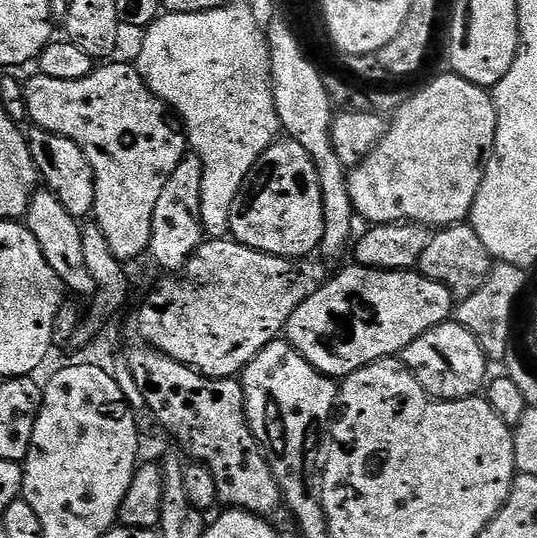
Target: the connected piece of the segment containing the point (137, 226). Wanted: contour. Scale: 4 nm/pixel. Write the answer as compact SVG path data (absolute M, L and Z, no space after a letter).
M110 60L105 64L99 65L91 74L84 76L80 80L56 80L52 76L35 73L33 75L34 78L27 80L26 91L23 92L22 98L26 101L26 114L34 121L33 125L37 129L47 130L56 136L64 136L68 140L72 140L78 145L80 152L84 152L88 164L92 164L92 172L96 180L93 221L100 228L100 232L104 234L104 240L108 242L108 248L112 252L112 256L116 256L123 264L130 264L133 258L138 258L141 254L145 255L149 251L150 237L152 236L152 216L156 212L156 200L160 200L160 192L164 192L164 184L168 184L168 176L172 176L172 172L176 172L176 164L180 164L180 160L188 152L188 139L179 119L172 113L171 107L167 106L165 102L161 102L147 88L146 81L138 74L137 65L130 63L129 66L126 62L114 61Z

